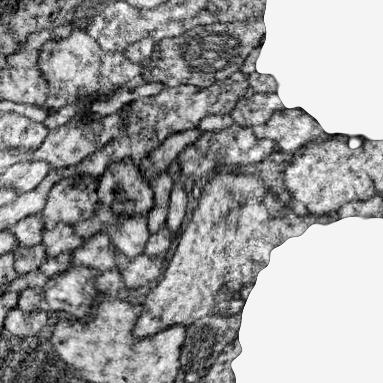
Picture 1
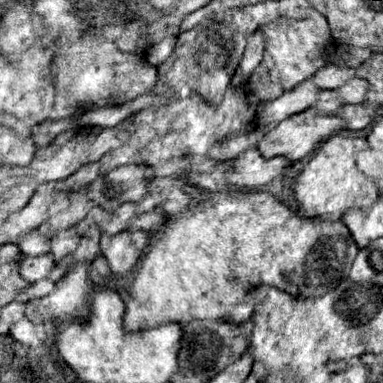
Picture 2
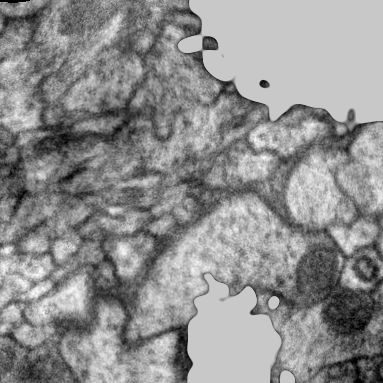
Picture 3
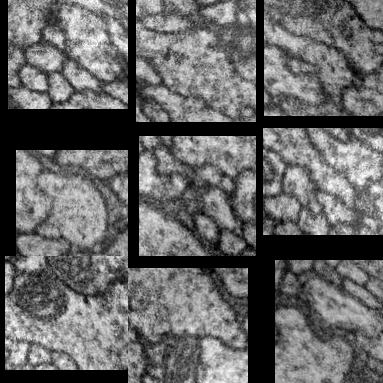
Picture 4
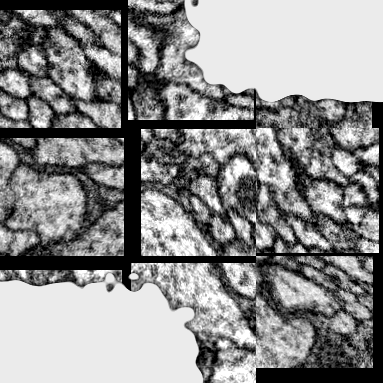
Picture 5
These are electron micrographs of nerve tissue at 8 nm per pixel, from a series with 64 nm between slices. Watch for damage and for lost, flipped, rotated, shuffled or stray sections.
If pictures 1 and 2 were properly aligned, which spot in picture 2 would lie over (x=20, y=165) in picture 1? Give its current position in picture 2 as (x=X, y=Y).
(x=9, y=181)

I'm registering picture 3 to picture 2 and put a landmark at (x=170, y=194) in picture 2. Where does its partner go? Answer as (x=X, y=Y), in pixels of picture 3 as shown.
(x=177, y=199)

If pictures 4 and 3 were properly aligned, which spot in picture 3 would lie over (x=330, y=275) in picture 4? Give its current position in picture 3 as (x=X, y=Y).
(x=66, y=272)

